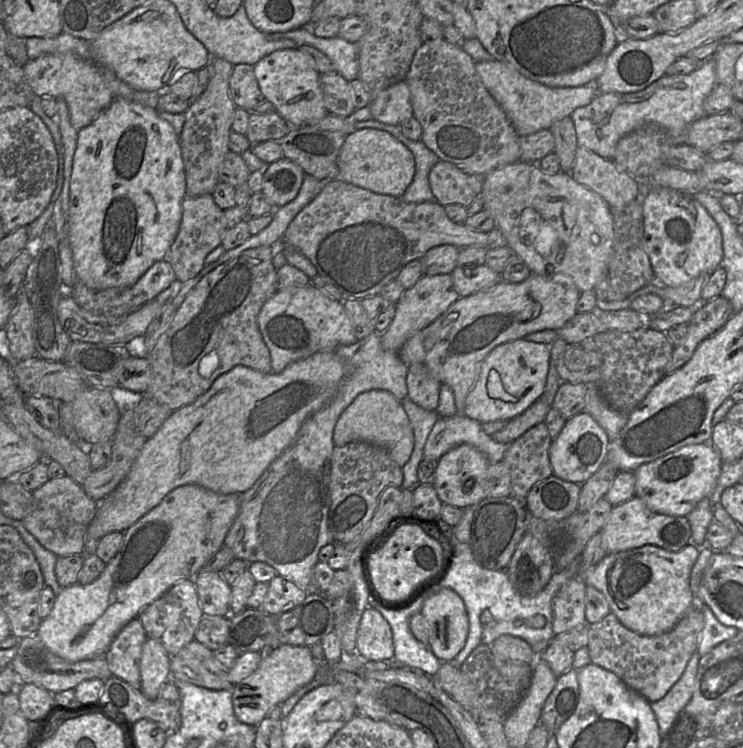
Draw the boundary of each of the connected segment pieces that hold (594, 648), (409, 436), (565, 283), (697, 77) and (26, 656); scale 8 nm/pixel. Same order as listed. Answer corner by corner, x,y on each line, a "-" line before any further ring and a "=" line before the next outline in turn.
694,596
694,605
683,614
677,624
669,631
657,636
642,636
627,629
611,612
599,622
587,626
587,648
592,664
613,672
630,689
638,693
649,703
652,703
660,700
667,694
681,677
693,653
697,651
701,631
704,627
704,616
701,608
696,606
=
379,389
363,392
343,411
333,430
333,443
343,446
354,441
384,448
401,468
408,461
414,445
413,429
401,402
391,392
=
531,274
519,283
501,280
496,285
465,297
459,297
445,312
424,329
409,338
398,352
398,356
407,366
414,363
425,365
432,375
442,384
447,384
453,391
456,414
464,415
467,394
475,384
481,363
496,346
522,339
527,334
540,330
558,330
576,313
576,304
581,292
565,274
550,278
=
711,56
690,74
664,75
642,91
598,94
590,104
576,108
570,116
578,146
612,160
619,140
648,123
657,124
666,131
669,146
685,144
687,128
706,116
704,101
717,83
715,61
=
36,635
21,639
18,652
11,662
11,666
20,676
23,684
38,685
52,694
68,689
75,689
81,682
88,679
106,680
112,676
107,660
104,657
69,662
53,654

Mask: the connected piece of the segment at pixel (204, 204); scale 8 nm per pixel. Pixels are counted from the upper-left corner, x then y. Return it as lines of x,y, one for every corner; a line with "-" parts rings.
212,194
185,196
182,202
182,219
177,236
168,253
168,260
176,280
184,283
194,278
205,266
205,258
221,244
225,226
224,211
217,206

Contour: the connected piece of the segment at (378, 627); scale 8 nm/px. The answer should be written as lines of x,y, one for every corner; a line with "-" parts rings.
367,607
356,635
357,654
364,661
393,661
394,644
389,624
381,613

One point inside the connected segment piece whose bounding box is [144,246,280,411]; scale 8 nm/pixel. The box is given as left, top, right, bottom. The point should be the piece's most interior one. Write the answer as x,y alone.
215,329

